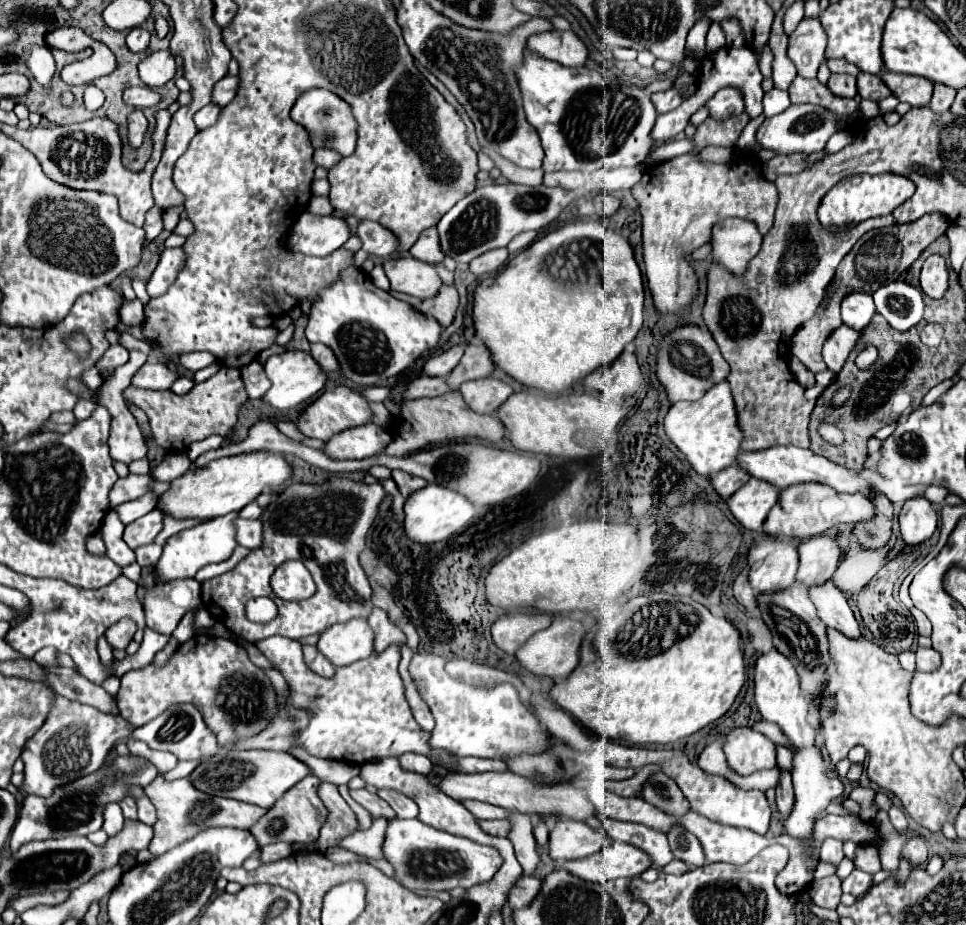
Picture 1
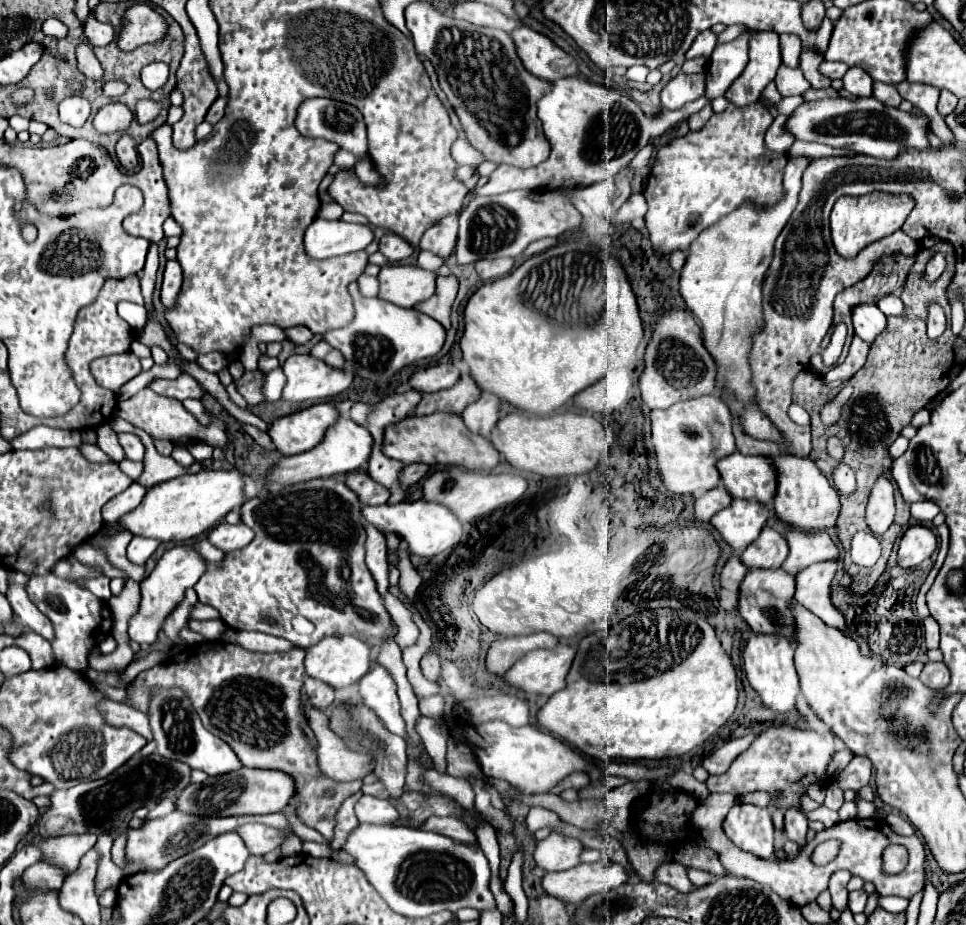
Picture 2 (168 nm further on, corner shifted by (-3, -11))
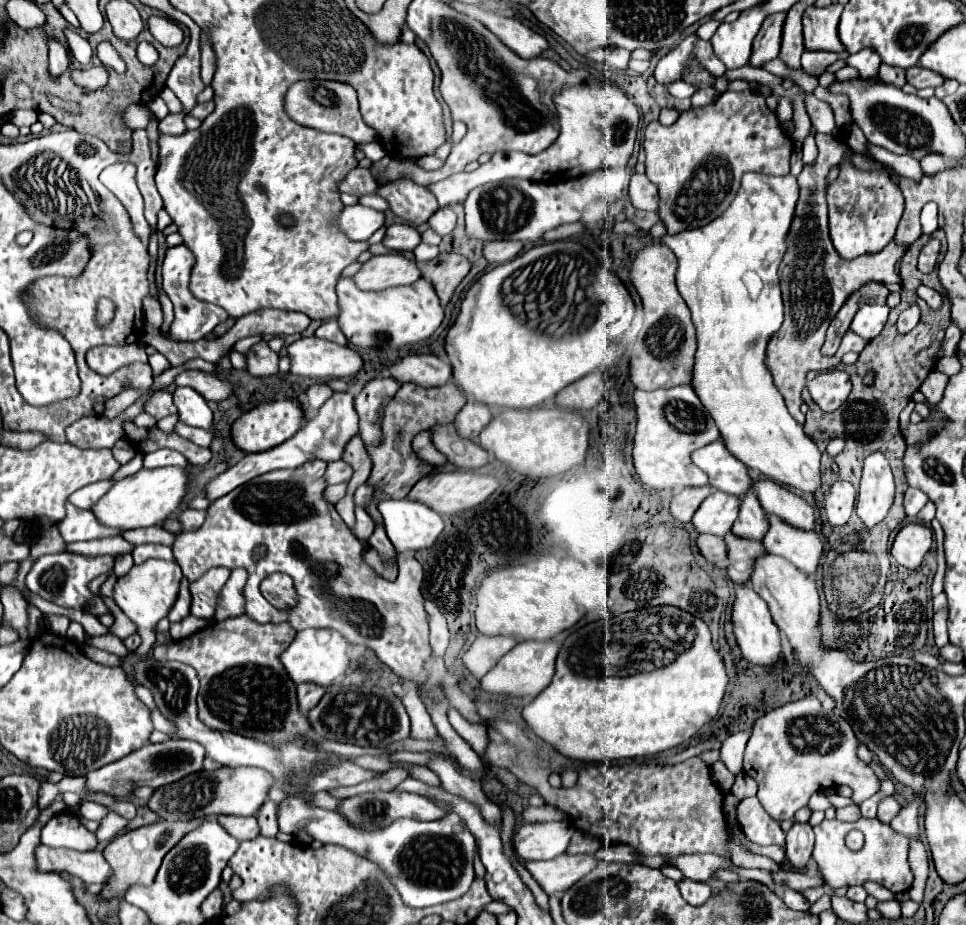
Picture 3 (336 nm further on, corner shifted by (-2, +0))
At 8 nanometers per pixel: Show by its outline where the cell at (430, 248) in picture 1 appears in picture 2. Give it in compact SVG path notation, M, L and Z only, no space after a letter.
M449 214L437 226L431 226L423 234L419 248L431 250L431 252L439 254L441 258L449 258L449 254L453 252L455 242L457 242L457 228L459 228L457 220L459 220L457 214Z

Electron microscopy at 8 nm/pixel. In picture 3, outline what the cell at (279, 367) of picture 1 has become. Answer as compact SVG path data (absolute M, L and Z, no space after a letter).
M308 337L288 345L290 373L312 379L352 377L362 369L362 357L350 347L340 347L332 341Z

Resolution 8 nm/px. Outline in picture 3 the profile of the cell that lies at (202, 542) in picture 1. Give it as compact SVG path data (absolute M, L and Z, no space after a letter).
M148 559L142 565L134 565L128 575L120 577L116 587L114 587L114 601L116 605L126 613L126 617L138 627L138 635L142 637L142 645L136 649L138 657L146 657L148 651L156 643L156 623L168 615L172 609L176 597L178 597L178 587L182 579L182 569L180 565L164 559Z

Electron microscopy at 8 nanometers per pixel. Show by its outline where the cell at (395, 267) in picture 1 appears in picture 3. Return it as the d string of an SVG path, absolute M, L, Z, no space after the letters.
M386 253L372 257L354 275L356 285L362 291L382 291L398 285L412 285L420 279L416 261L408 261L400 253Z

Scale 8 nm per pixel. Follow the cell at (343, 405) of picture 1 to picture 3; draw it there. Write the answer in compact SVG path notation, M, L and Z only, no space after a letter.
M278 399L272 403L260 403L252 411L244 413L244 417L240 417L232 425L232 439L246 453L260 453L294 437L294 433L300 431L304 423L306 423L306 411L298 399Z

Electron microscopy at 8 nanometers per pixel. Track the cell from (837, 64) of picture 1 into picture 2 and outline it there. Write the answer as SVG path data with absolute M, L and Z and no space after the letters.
M823 60L821 64L819 64L819 72L823 74L823 76L827 76L827 78L831 78L831 80L835 80L835 78L843 78L843 74L847 72L847 64L843 64L843 62L827 62L827 60Z

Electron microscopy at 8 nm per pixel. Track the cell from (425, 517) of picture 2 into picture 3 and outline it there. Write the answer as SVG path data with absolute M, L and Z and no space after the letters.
M386 499L380 503L380 513L398 553L432 547L444 529L442 517L420 501Z

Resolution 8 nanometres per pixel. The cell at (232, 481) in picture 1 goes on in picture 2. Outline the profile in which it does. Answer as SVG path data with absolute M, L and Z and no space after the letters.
M201 470L197 474L177 476L147 488L141 504L121 516L117 524L135 536L161 542L187 542L219 524L223 516L243 504L243 482L239 470Z

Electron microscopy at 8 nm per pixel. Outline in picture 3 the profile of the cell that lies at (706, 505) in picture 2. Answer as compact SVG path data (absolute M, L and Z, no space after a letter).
M704 485L704 487L686 487L682 489L680 493L676 493L672 497L672 503L670 503L670 513L672 517L678 521L678 523L690 523L692 521L692 513L696 513L696 509L700 507L700 501L710 495L712 489L710 485Z

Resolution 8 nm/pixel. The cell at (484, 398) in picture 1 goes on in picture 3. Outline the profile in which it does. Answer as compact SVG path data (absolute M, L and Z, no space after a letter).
M468 401L456 415L454 425L462 437L478 441L480 431L490 423L490 419L492 419L492 413L488 405L478 405L478 401Z

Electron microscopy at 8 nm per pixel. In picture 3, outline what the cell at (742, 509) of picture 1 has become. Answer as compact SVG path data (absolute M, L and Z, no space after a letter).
M718 491L704 499L700 509L694 513L692 523L700 533L712 533L724 537L732 529L738 517L738 509L740 509L738 497Z

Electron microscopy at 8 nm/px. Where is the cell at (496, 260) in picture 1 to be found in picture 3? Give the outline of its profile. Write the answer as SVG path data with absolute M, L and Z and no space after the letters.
M490 241L484 243L484 257L490 265L500 265L506 261L512 261L522 251L520 241Z

